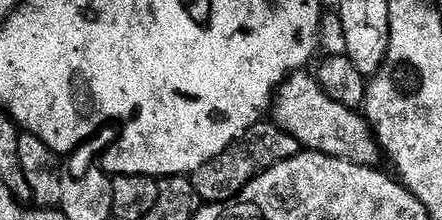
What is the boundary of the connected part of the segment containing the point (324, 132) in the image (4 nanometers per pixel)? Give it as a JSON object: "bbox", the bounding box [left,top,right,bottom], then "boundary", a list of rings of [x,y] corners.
{"bbox":[270,71,381,168],"boundary":[[[311,71],[293,72],[285,79],[275,94],[270,116],[279,128],[298,138],[301,149],[342,158],[367,168],[375,168],[381,163],[380,144],[367,120],[357,109],[334,102]]]}

